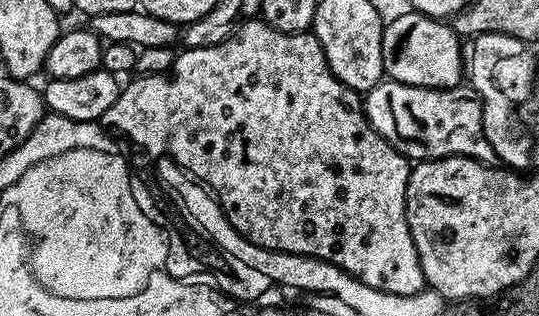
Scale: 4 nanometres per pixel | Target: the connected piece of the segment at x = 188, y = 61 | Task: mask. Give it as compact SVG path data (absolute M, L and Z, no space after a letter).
M246 20L219 44L207 48L185 48L178 53L173 67L167 74L143 74L134 77L133 83L121 91L119 100L107 108L100 125L110 131L118 130L126 134L141 150L152 156L168 156L196 181L204 184L215 195L225 219L251 244L268 250L278 250L288 254L302 254L321 258L335 264L345 274L367 284L384 294L394 294L400 298L410 298L426 289L425 273L415 248L415 240L409 231L409 221L405 215L405 193L409 183L410 159L400 154L393 145L367 120L363 98L358 91L347 88L329 71L327 56L312 32L288 34L271 28L260 20Z

